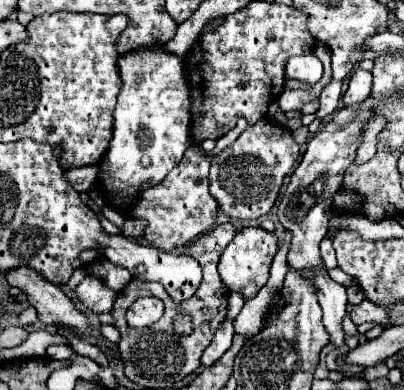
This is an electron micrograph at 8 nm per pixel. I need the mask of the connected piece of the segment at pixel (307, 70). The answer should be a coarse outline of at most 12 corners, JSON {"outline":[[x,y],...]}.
{"outline":[[313,53],[291,57],[285,77],[319,83],[323,65]]}

